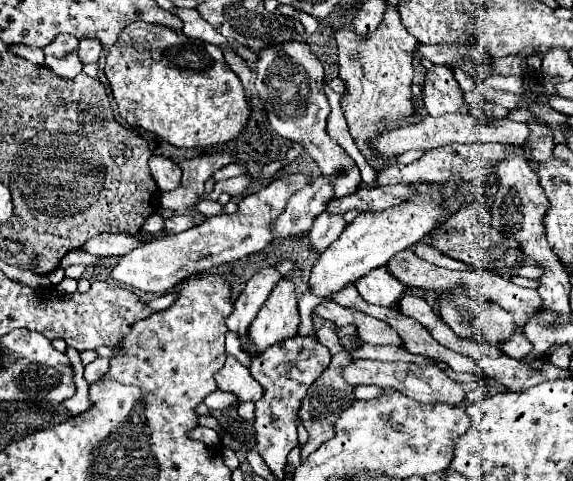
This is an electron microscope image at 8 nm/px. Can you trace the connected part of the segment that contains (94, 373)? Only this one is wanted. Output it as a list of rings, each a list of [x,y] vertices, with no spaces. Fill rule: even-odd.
[[[97,358],[95,362],[85,366],[85,380],[87,382],[99,382],[109,372],[109,358]]]

